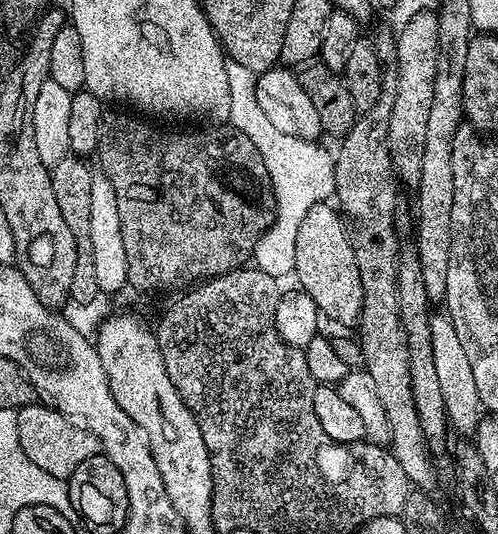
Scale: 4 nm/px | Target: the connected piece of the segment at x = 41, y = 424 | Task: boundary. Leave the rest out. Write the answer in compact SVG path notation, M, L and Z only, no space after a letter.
M42 402L26 404L17 409L20 446L36 466L48 470L56 478L66 480L84 462L84 458L99 455L100 443L96 436L85 426L79 426L68 416Z

